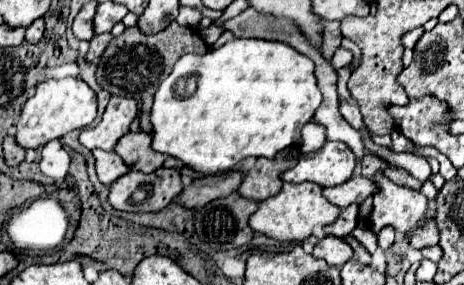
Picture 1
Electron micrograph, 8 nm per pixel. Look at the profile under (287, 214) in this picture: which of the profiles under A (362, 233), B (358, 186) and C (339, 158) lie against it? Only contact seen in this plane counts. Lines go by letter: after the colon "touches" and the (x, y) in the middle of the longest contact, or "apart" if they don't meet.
A: apart
B: touches (330, 201)
C: touches (305, 181)

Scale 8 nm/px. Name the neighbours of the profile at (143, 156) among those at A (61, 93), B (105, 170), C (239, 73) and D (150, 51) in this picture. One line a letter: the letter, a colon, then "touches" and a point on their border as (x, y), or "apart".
A: apart
B: touches (123, 159)
C: touches (154, 148)
D: touches (144, 131)

